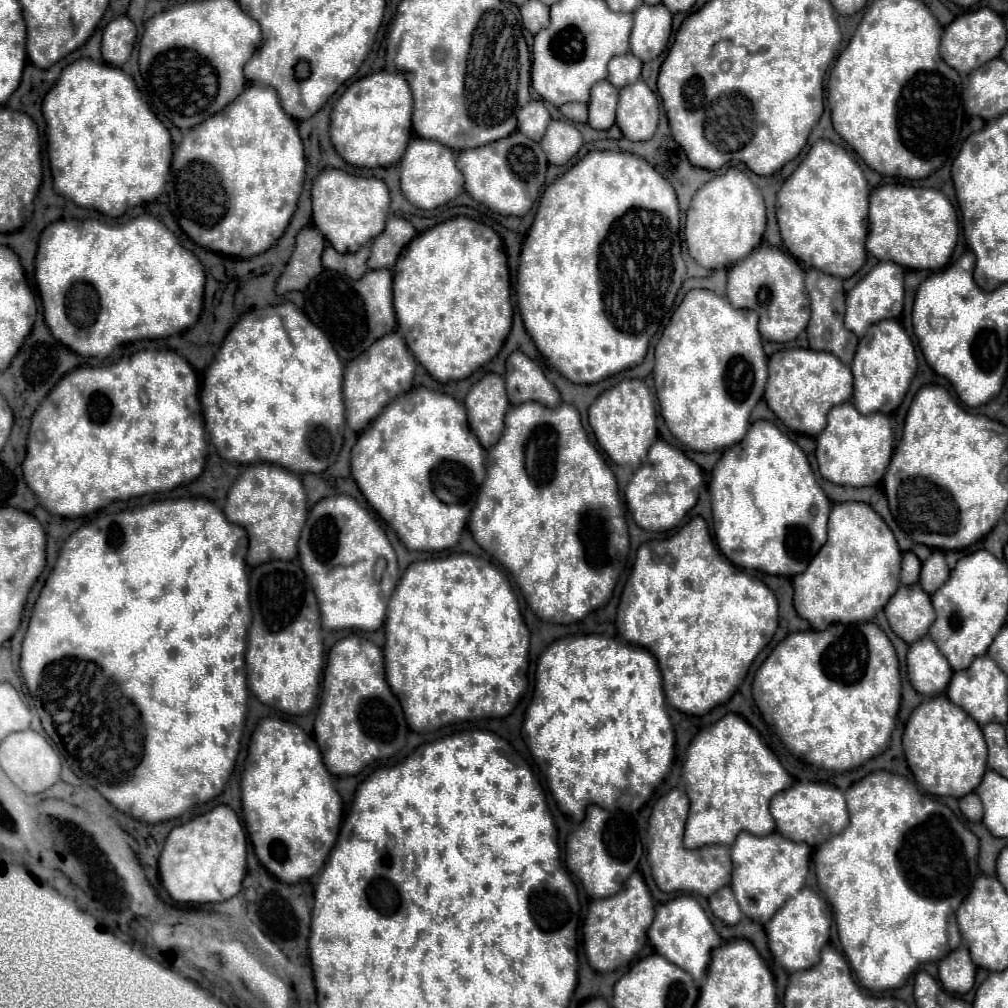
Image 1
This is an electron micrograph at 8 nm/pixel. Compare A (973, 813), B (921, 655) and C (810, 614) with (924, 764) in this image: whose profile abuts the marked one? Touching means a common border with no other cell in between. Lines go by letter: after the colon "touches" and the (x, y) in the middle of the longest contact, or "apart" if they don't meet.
A: touches (966, 794)
B: touches (935, 695)
C: apart

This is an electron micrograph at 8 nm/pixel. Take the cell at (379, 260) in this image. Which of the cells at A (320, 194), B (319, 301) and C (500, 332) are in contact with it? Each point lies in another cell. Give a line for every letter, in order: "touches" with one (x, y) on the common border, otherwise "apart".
A: touches (382, 230)
B: touches (380, 268)
C: touches (403, 248)

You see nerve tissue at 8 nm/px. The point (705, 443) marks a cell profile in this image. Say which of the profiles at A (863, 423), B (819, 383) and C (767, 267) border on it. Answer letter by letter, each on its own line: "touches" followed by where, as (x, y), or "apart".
A: apart
B: touches (767, 377)
C: touches (750, 309)

